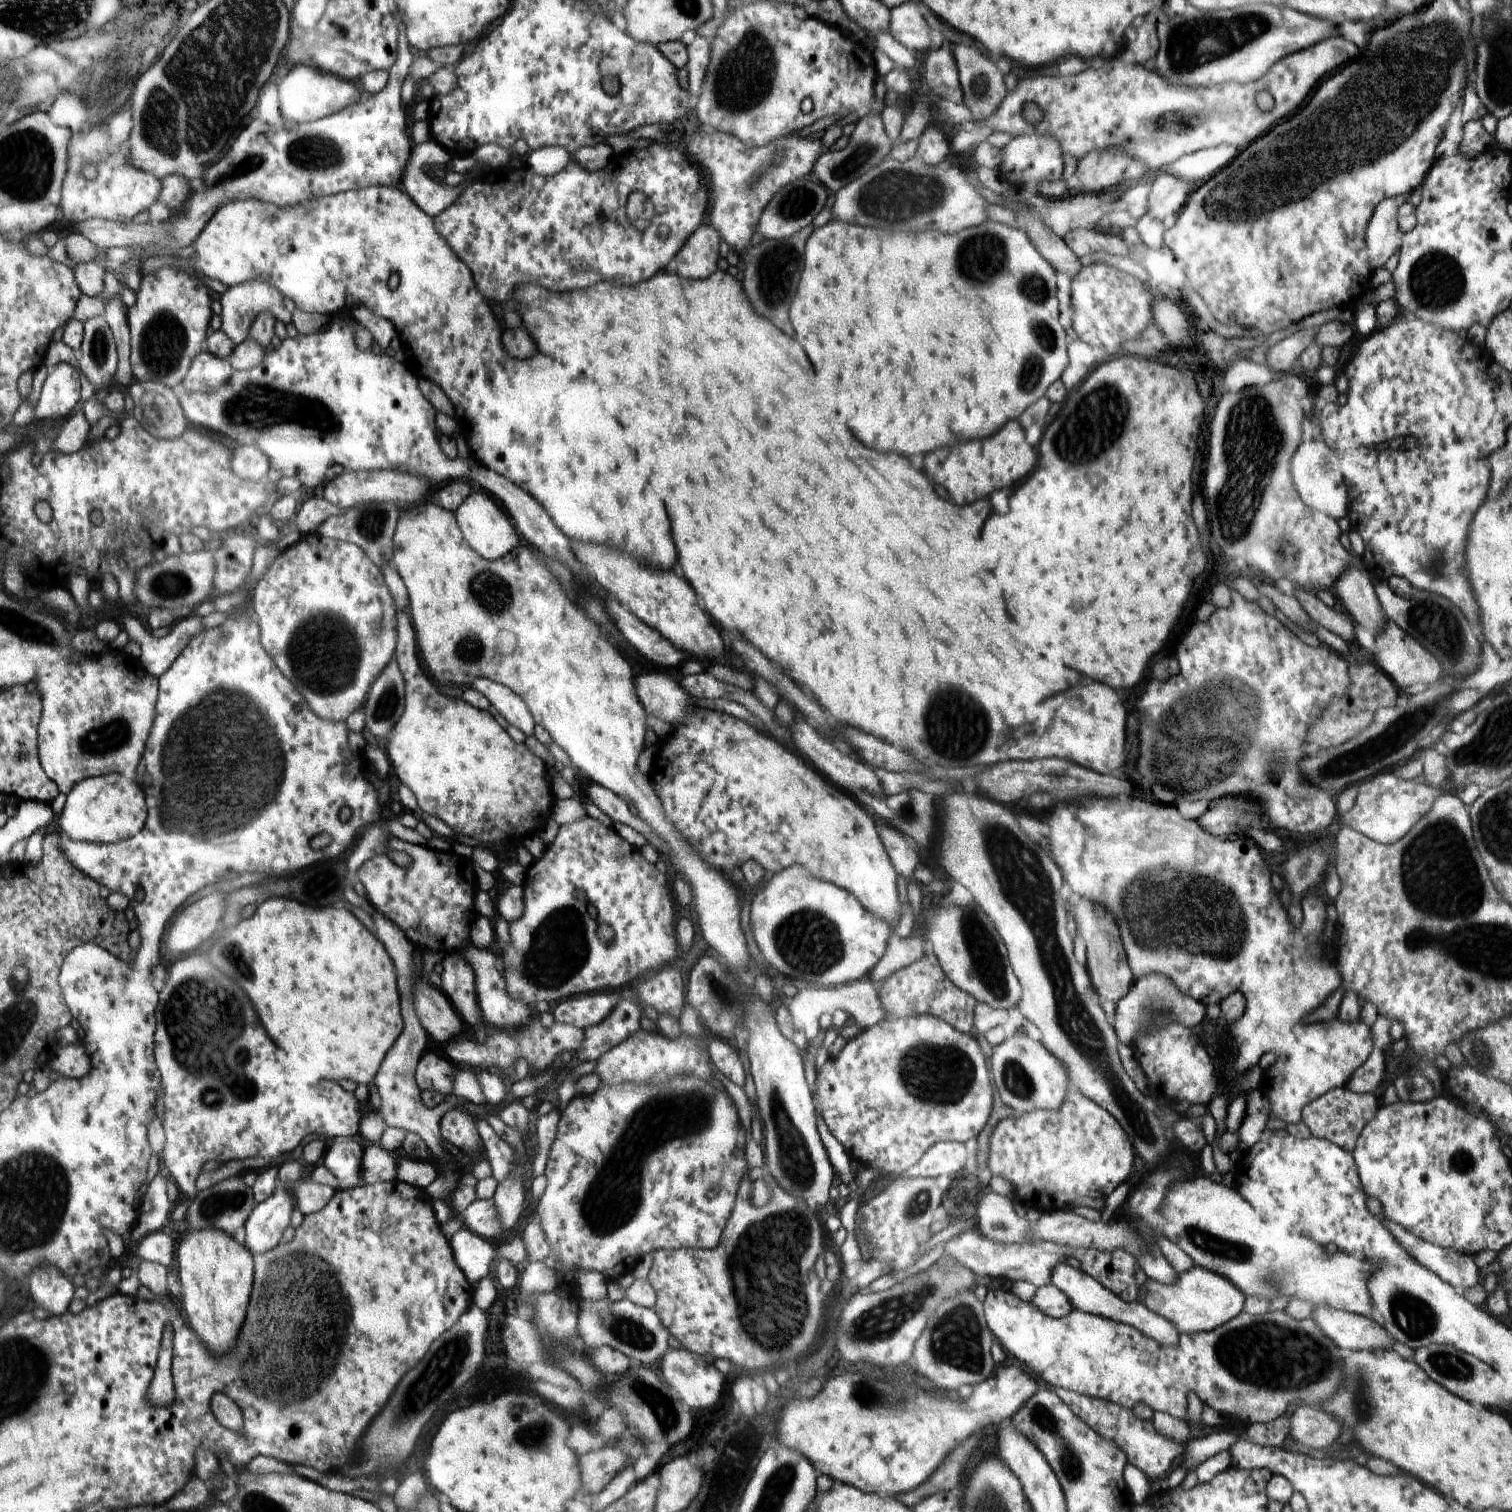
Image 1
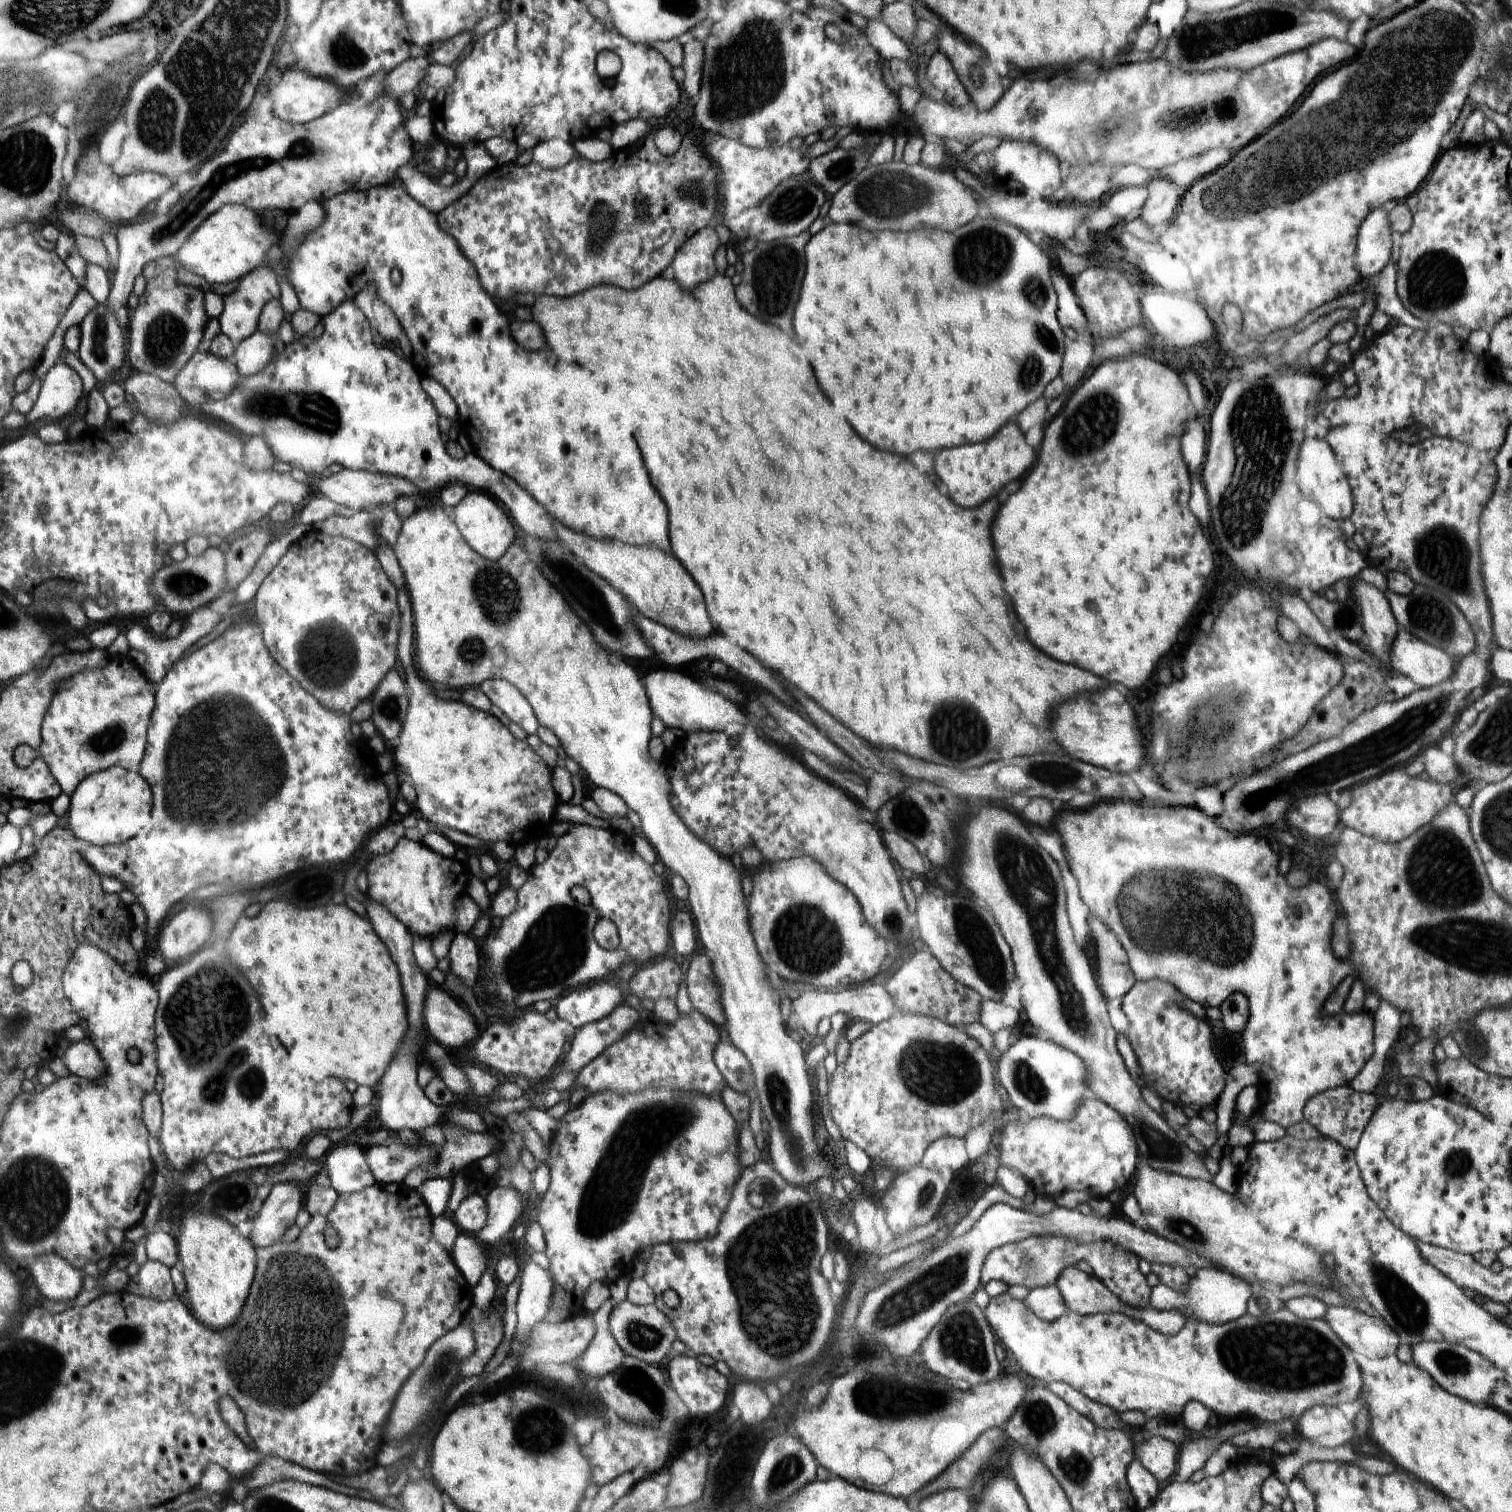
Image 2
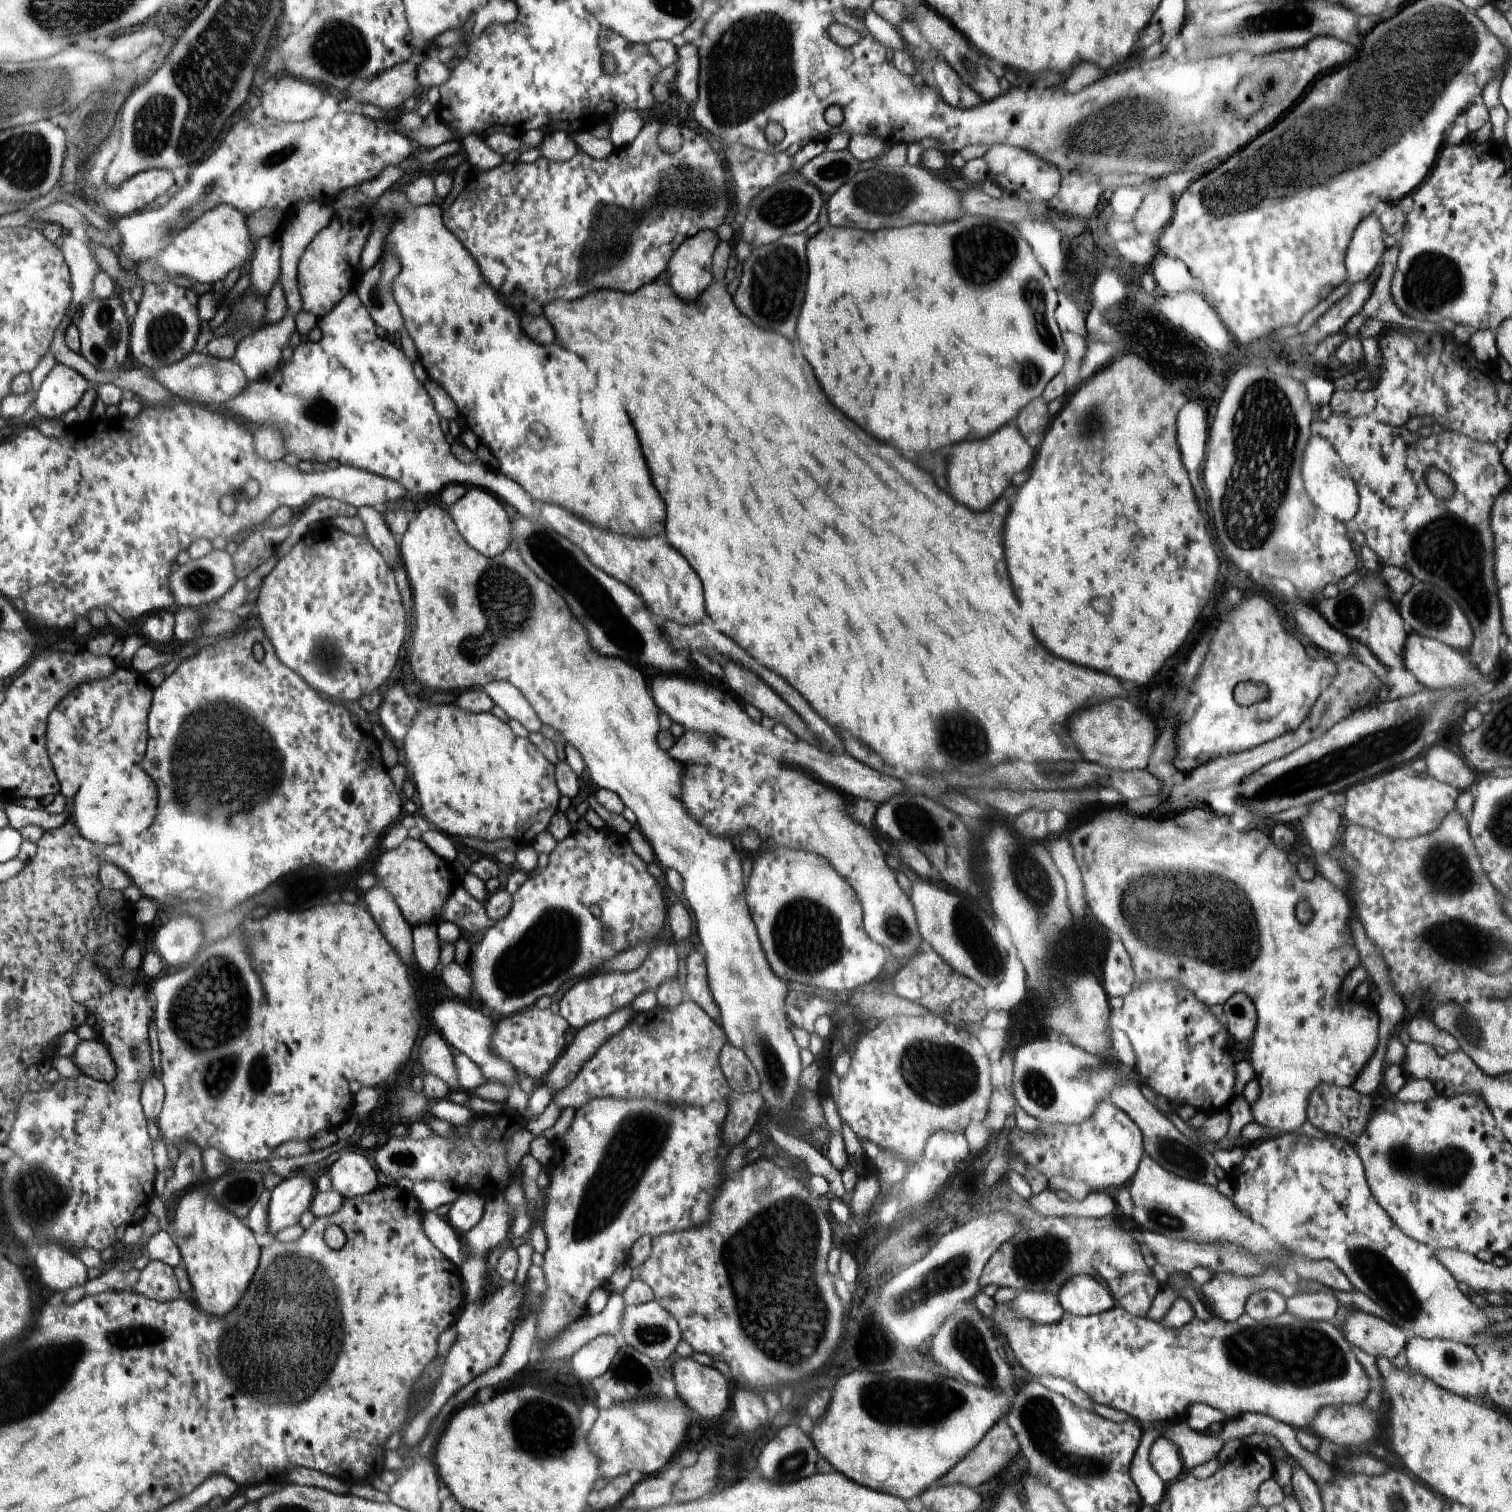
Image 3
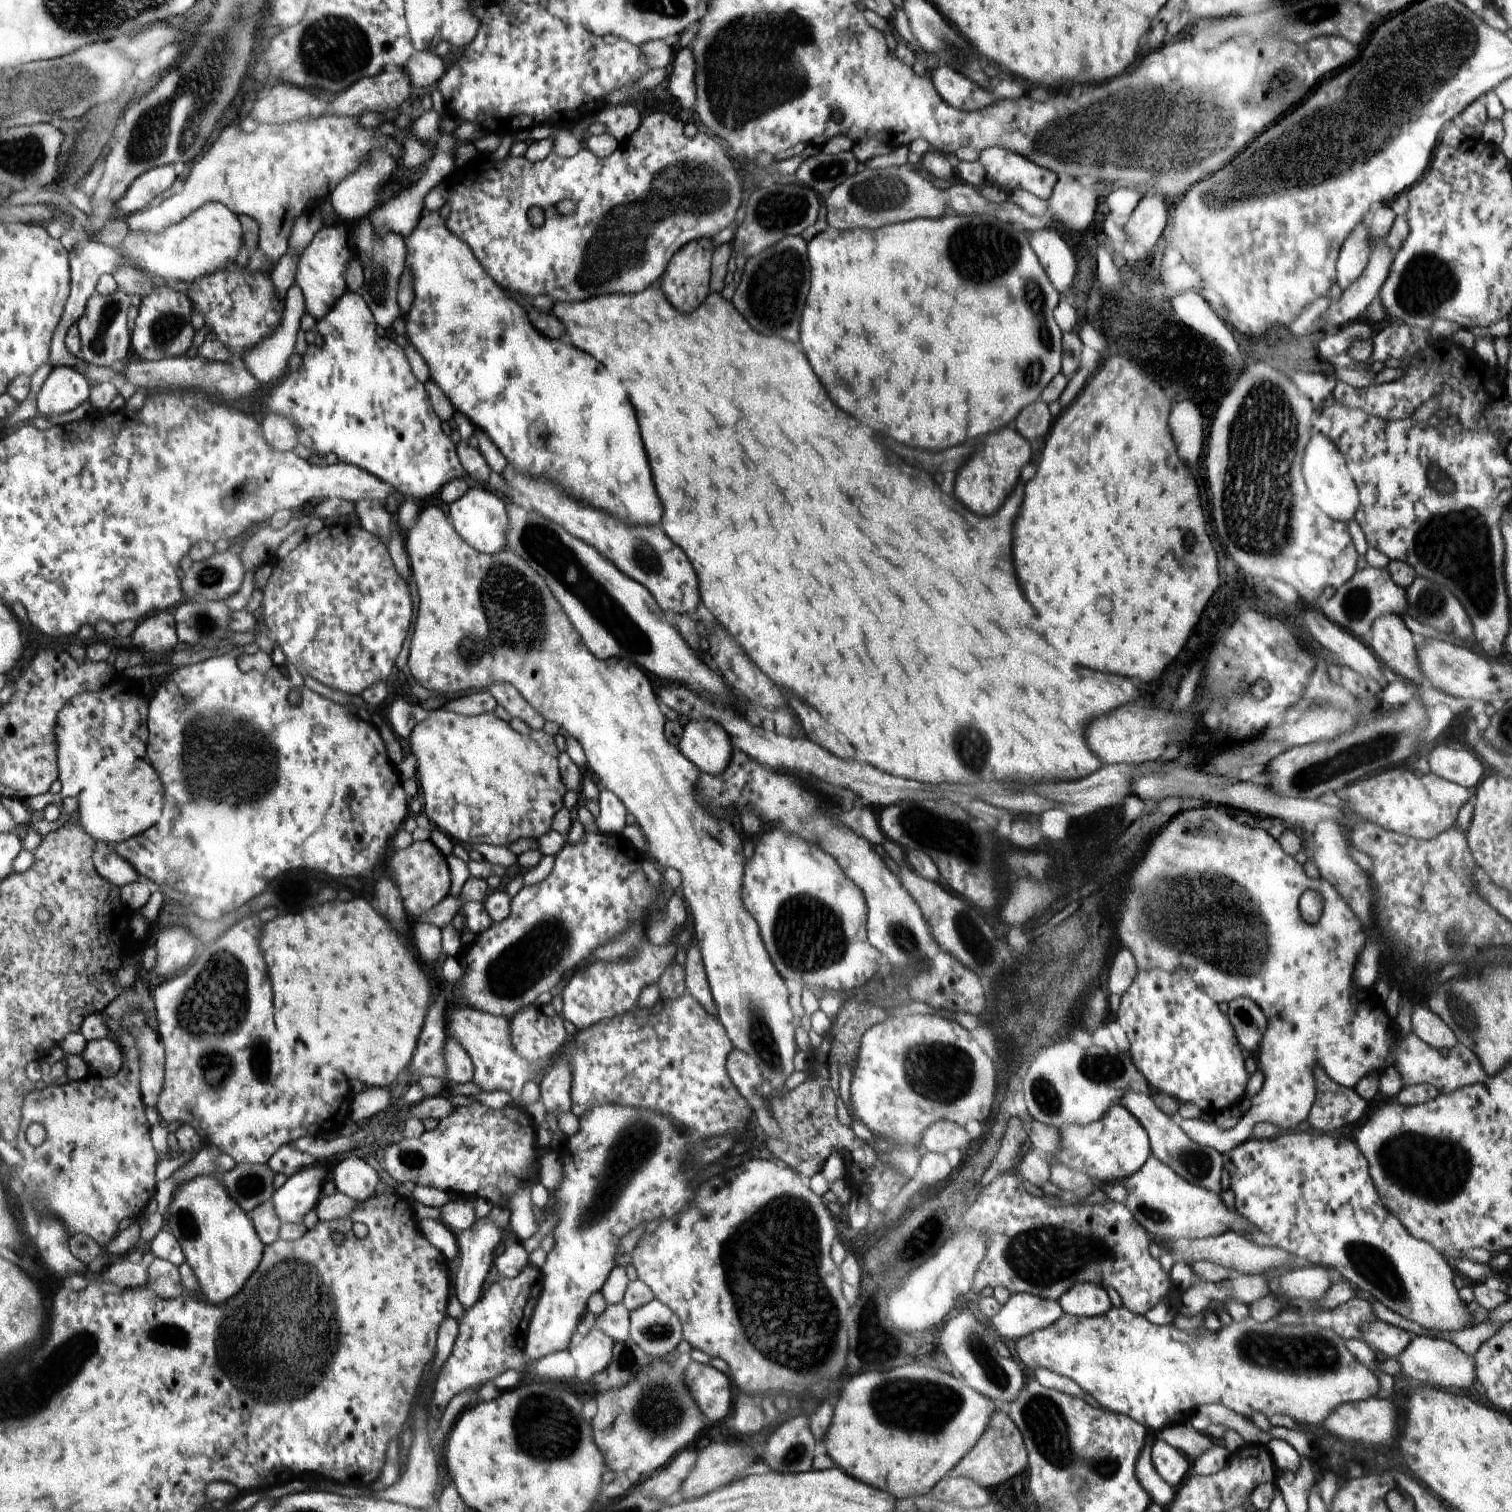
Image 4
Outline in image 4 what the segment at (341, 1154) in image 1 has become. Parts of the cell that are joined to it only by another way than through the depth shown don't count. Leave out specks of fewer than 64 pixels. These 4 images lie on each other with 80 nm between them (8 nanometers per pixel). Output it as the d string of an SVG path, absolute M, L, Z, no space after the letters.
M352 1154L334 1162L332 1172L336 1190L355 1201L376 1193L376 1184L380 1182L378 1173L368 1161Z

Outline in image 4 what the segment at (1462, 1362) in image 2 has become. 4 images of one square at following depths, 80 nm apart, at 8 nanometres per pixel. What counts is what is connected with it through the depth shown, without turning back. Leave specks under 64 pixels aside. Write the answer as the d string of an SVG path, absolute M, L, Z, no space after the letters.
M1428 1335L1414 1337L1397 1356L1402 1368L1398 1378L1416 1383L1426 1383L1440 1389L1468 1390L1477 1379L1475 1358L1466 1354L1454 1342Z

